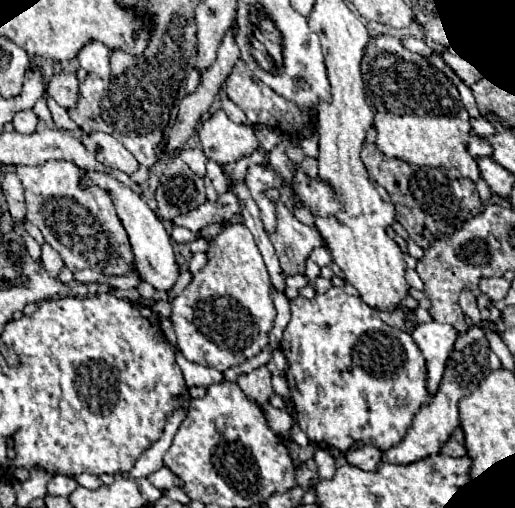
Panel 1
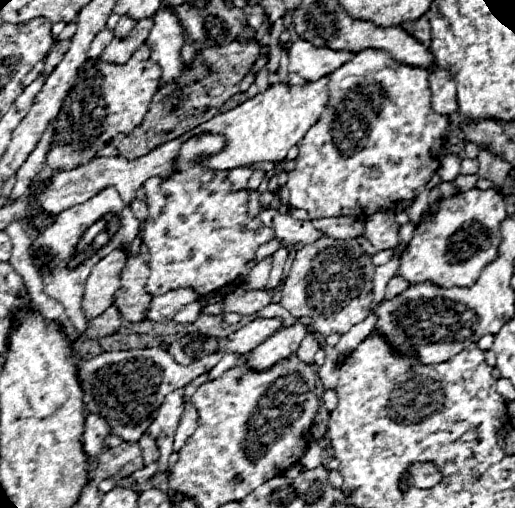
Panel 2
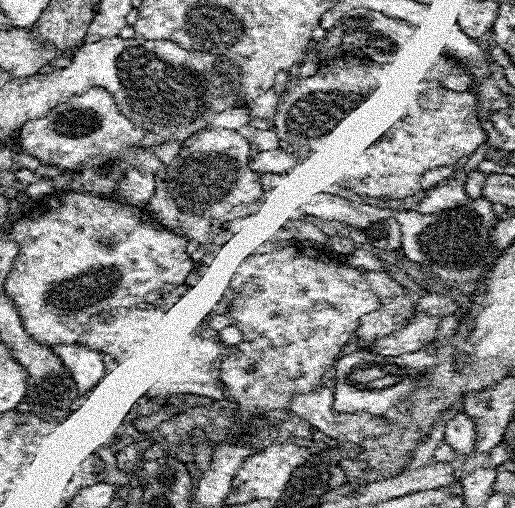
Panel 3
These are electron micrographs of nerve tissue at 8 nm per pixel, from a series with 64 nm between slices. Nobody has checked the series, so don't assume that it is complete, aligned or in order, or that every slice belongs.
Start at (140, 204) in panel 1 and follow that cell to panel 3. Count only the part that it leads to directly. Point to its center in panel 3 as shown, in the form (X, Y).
(264, 162)

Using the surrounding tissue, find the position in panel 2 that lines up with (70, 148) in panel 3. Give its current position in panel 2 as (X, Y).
(453, 218)

